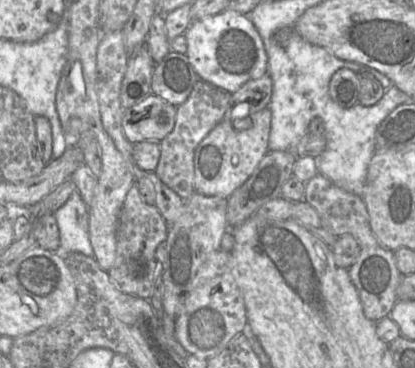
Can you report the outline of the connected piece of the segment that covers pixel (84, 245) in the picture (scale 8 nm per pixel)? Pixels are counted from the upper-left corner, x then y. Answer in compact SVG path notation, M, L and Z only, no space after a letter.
M75 190L68 200L53 213L59 229L59 252L82 253L94 257L89 239L88 207Z

